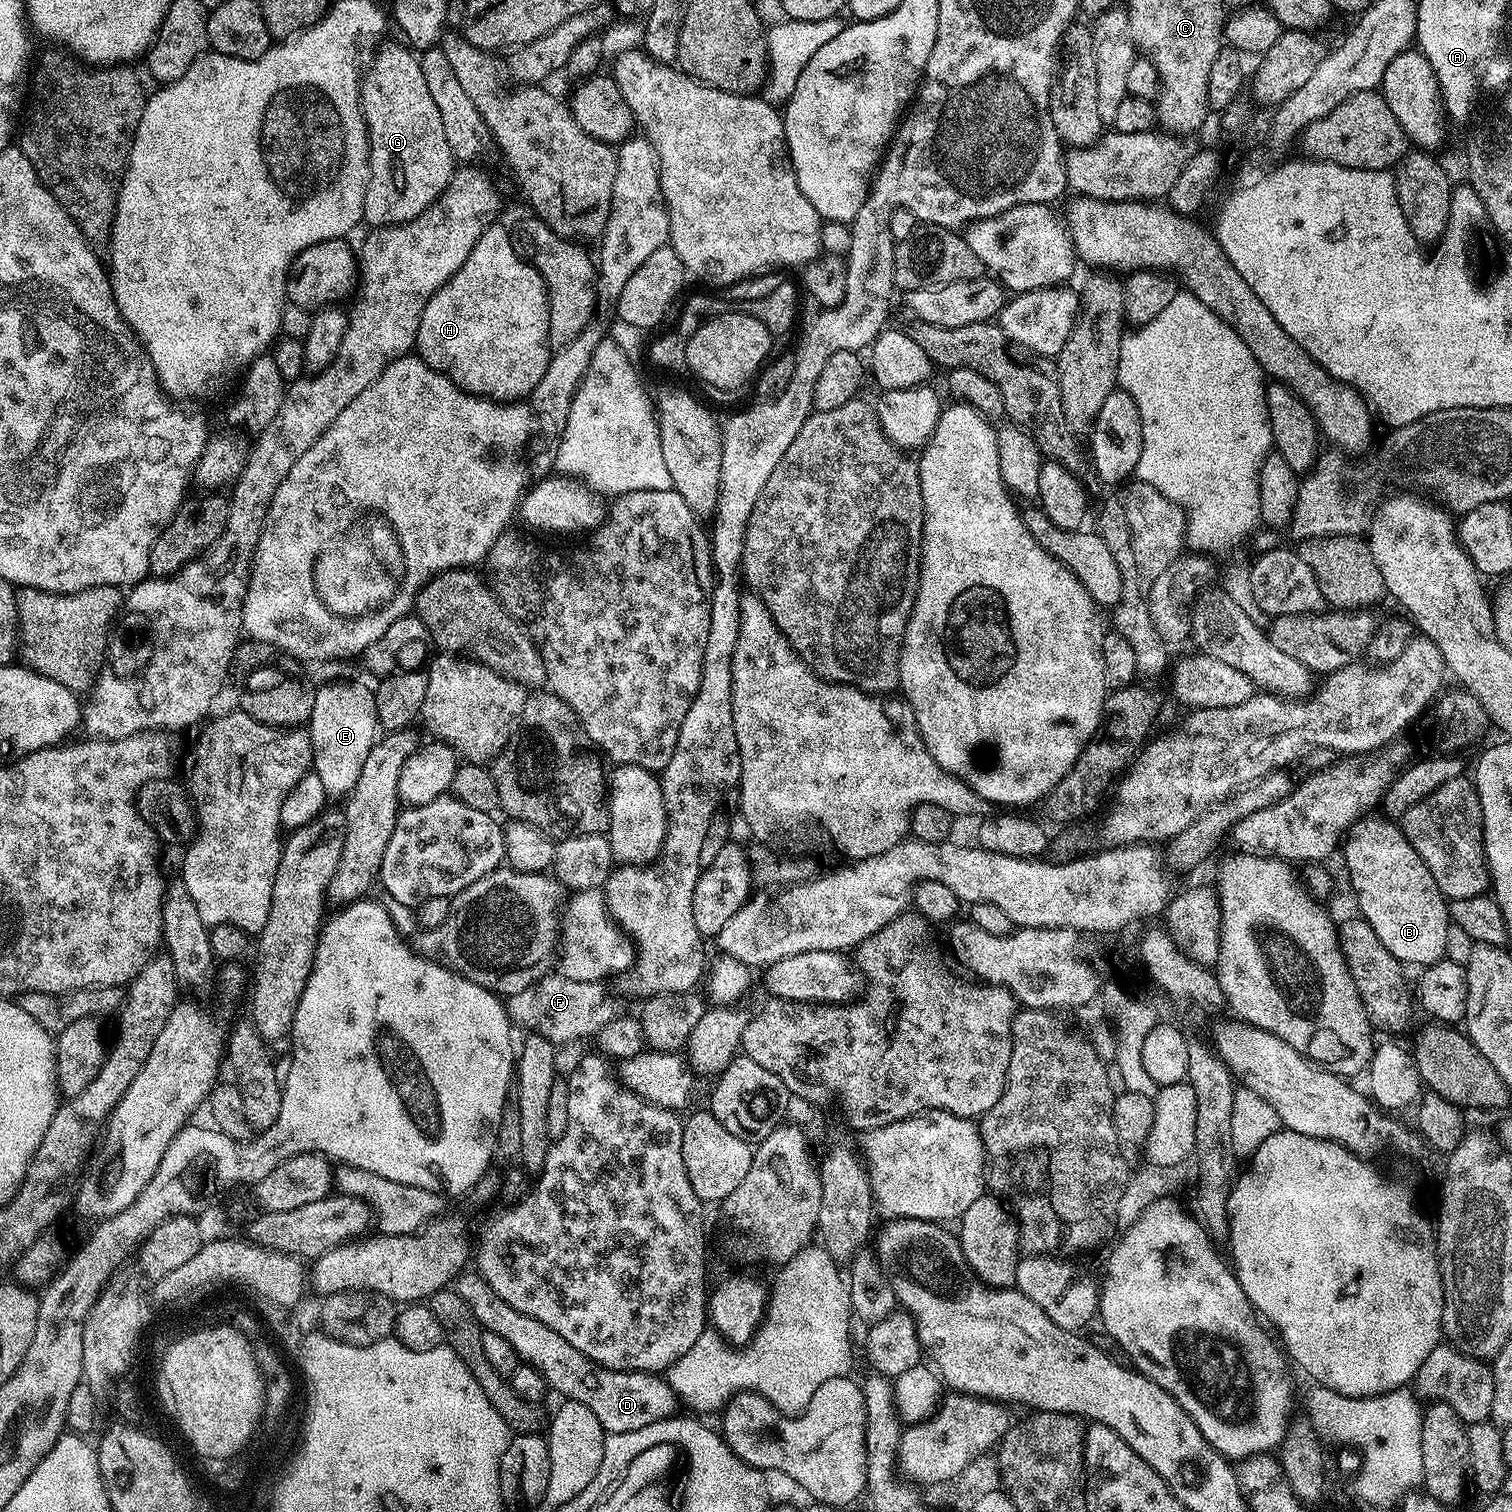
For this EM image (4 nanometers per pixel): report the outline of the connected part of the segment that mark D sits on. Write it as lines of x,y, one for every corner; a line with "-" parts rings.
479,1271
461,1272
454,1281
454,1287
462,1302
474,1310
474,1318
483,1331
499,1334
505,1342
510,1342
521,1361
542,1374
553,1393
557,1392
564,1400
582,1402
582,1406
590,1409
594,1418
602,1422
605,1433
626,1434
626,1430
638,1430
641,1426
650,1426
650,1422
677,1415
677,1394
663,1375
655,1372
619,1372
594,1362
582,1354
582,1350
574,1350
562,1334
554,1334
550,1326
538,1322
538,1318
530,1318
530,1314
514,1310
514,1306
502,1299
490,1282
480,1277

